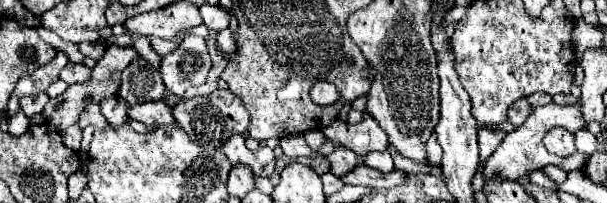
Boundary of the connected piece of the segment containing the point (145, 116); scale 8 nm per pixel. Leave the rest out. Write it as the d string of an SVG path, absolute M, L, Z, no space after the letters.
M144 101L144 103L136 103L128 107L128 117L134 121L140 121L144 125L154 125L154 127L164 127L174 123L172 117L172 109L162 101Z

